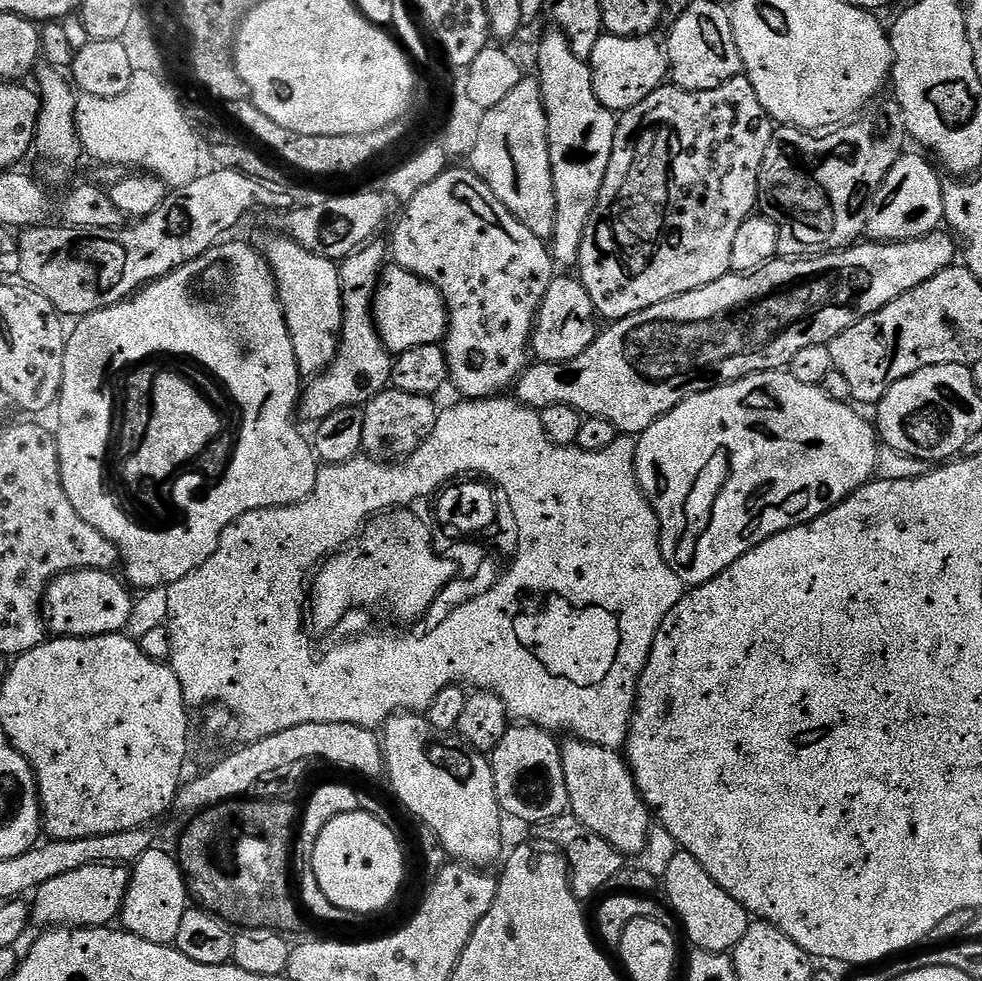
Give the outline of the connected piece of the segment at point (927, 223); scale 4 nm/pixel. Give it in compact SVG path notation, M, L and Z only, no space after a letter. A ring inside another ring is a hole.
M911 154L900 156L872 195L868 207L864 210L866 214L864 230L869 241L893 244L922 238L937 231L944 224L942 176L934 167L933 161L927 155L924 156Z

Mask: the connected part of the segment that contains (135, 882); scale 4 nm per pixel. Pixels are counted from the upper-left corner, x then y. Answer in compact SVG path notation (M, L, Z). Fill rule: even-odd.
M154 846L131 865L128 889L120 907L118 920L123 931L138 938L146 938L146 942L172 946L178 938L182 914L188 911L189 907L188 888L184 885L184 875L180 872L177 857L173 853L171 856L170 853L163 852L160 846Z

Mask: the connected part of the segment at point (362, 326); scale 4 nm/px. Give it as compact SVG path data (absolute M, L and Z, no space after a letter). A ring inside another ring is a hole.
M369 242L339 261L340 289L342 290L342 314L344 325L340 331L340 348L334 362L320 376L311 377L303 389L298 405L312 422L324 420L334 410L360 408L369 404L392 382L393 353L376 333L376 321L372 319L372 299L376 297L376 286L380 274L386 267L386 248L380 242Z

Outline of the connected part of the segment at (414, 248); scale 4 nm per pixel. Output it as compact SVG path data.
M449 167L438 178L434 178L434 182L426 182L426 186L422 186L422 190L418 190L414 194L414 198L410 198L403 205L404 213L401 214L400 221L397 222L396 229L392 232L390 256L391 259L392 256L396 259L393 260L395 267L410 270L420 280L433 284L442 294L444 304L448 308L448 333L444 335L442 347L446 354L451 387L456 387L461 392L461 397L469 400L486 400L499 397L503 393L500 392L503 388L511 389L524 373L525 368L529 367L532 327L536 324L536 315L540 309L542 298L546 298L546 290L554 279L554 271L552 272L554 261L549 245L545 241L539 240L530 230L526 230L526 226L522 226L522 222L518 222L518 218L514 218L514 214L510 214L510 210L506 210L506 206L502 206L502 202L498 202L498 198L490 190L490 186L486 186L486 182L478 179L475 172L467 167L464 168Z

